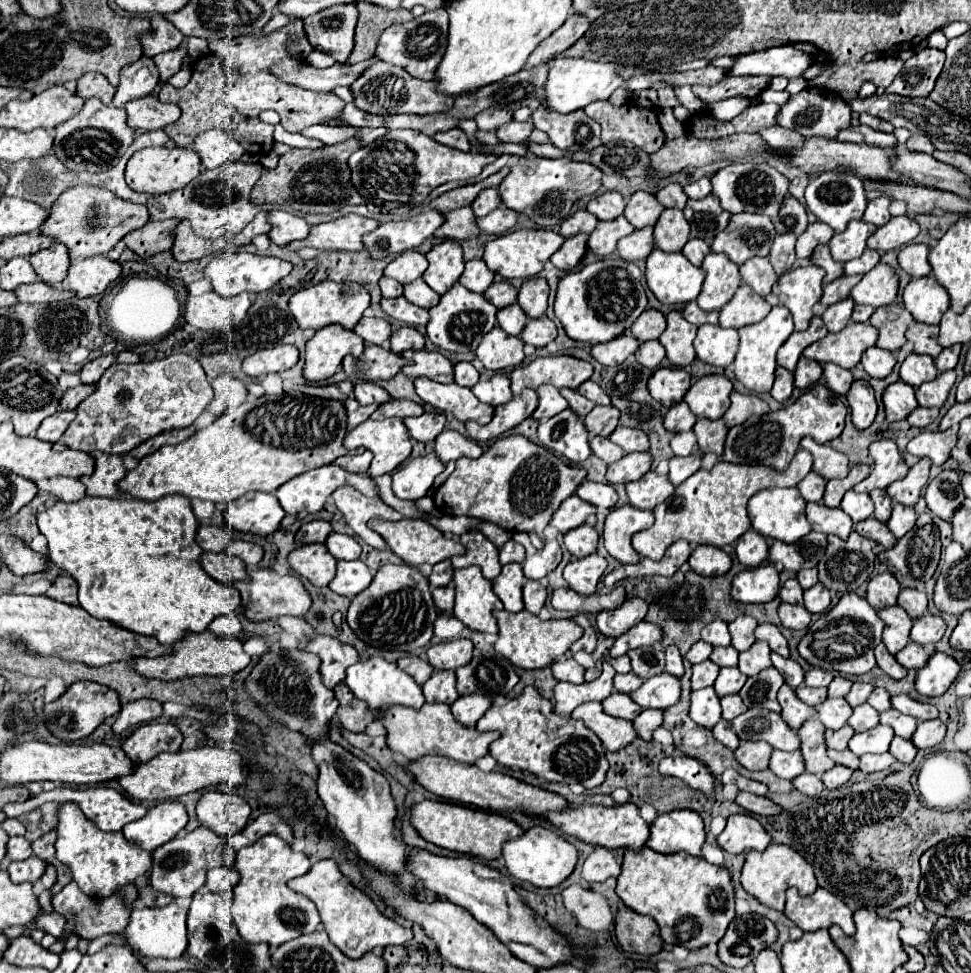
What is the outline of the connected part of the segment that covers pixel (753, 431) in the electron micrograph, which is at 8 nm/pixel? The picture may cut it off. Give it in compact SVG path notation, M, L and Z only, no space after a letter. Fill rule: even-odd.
M815 384L805 390L791 406L767 412L763 416L751 416L743 424L731 428L725 440L723 458L735 464L765 464L775 470L785 470L803 436L811 436L817 444L825 444L841 434L845 416L847 408L837 398L837 394L833 394L823 384Z

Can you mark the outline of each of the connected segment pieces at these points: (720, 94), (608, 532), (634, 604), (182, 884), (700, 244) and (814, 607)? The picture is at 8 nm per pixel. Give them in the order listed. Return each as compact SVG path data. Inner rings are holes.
M741 76L726 77L713 86L692 86L692 91L697 98L701 98L705 104L713 104L719 100L727 100L731 96L745 96L745 98L757 98L769 84L769 76Z
M629 504L615 508L605 520L605 548L621 564L635 564L641 556L633 550L631 538L635 532L649 528L655 522L653 512L643 512Z
M629 598L619 608L599 612L597 614L597 628L603 636L617 638L625 634L631 626L639 624L647 614L647 604L641 598Z
M199 826L197 830L185 834L183 838L173 838L151 854L153 868L149 874L149 886L173 898L189 898L205 884L207 870L215 866L223 866L225 848L227 848L227 842L205 826Z
M691 238L691 240L683 246L681 252L689 258L689 262L693 262L695 266L701 266L701 260L711 252L711 248L709 248L709 244L707 244L705 240Z
M817 582L815 586L811 586L805 592L805 608L809 612L819 612L821 614L821 612L825 612L829 608L829 604L831 604L831 594L821 582Z

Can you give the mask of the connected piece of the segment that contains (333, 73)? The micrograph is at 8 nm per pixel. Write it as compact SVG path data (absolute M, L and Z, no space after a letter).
M287 58L287 60L277 62L271 68L271 72L287 84L303 86L313 92L329 92L337 86L351 86L351 82L355 82L355 78L359 78L359 74L363 74L363 70L367 70L367 66L375 64L375 60L379 60L379 58L363 60L359 64L339 64L337 62L329 68L319 70L313 66L297 66L295 60Z

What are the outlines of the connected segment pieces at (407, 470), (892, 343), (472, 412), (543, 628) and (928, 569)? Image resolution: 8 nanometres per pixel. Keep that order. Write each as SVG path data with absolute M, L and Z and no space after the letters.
M433 454L411 458L401 470L393 472L393 492L403 500L423 498L443 470L443 462Z
M885 306L885 308L877 308L875 314L869 318L869 322L879 330L879 338L877 338L877 346L883 350L899 350L907 338L905 338L905 330L909 326L909 322L913 320L913 316L901 308L901 306Z
M417 378L415 390L419 398L443 412L451 412L457 420L477 420L479 424L487 424L493 418L493 408L489 404L483 404L475 398L475 394L469 388L463 388L459 384L437 384L429 378Z
M495 610L495 620L499 626L495 650L503 654L507 660L511 660L515 666L525 670L551 666L551 660L563 656L571 648L571 644L577 642L583 634L583 628L577 626L573 620L539 620L527 610L515 614L507 610Z
M921 514L917 518L917 524L901 538L897 544L885 552L879 554L879 560L889 566L893 576L899 580L901 588L915 588L925 590L925 582L935 574L941 554L941 540L939 540L939 528L935 526L931 514Z

